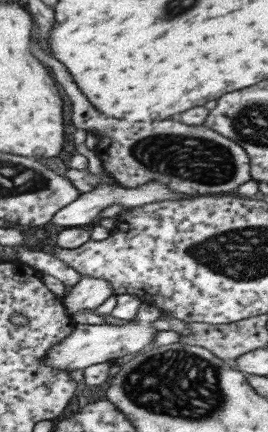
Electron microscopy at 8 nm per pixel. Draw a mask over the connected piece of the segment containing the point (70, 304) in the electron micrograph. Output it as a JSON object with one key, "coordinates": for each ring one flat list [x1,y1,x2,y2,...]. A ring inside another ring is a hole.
{"coordinates":[[81,276,80,280,61,298,65,313,72,317,76,311,92,311,109,296,113,296,113,292,108,281]]}

